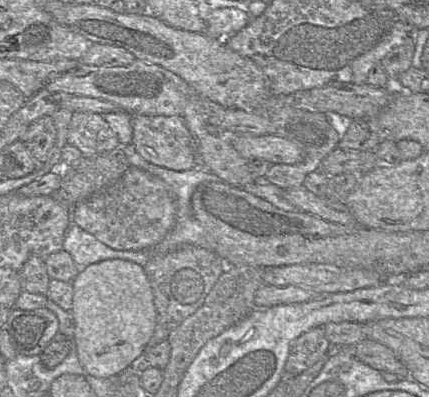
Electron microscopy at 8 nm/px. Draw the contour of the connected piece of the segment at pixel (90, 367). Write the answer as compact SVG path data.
M112 258L81 267L72 281L71 313L75 320L75 343L83 368L97 378L108 378L121 373L134 361L140 361L157 325L154 297L143 267L125 259Z

